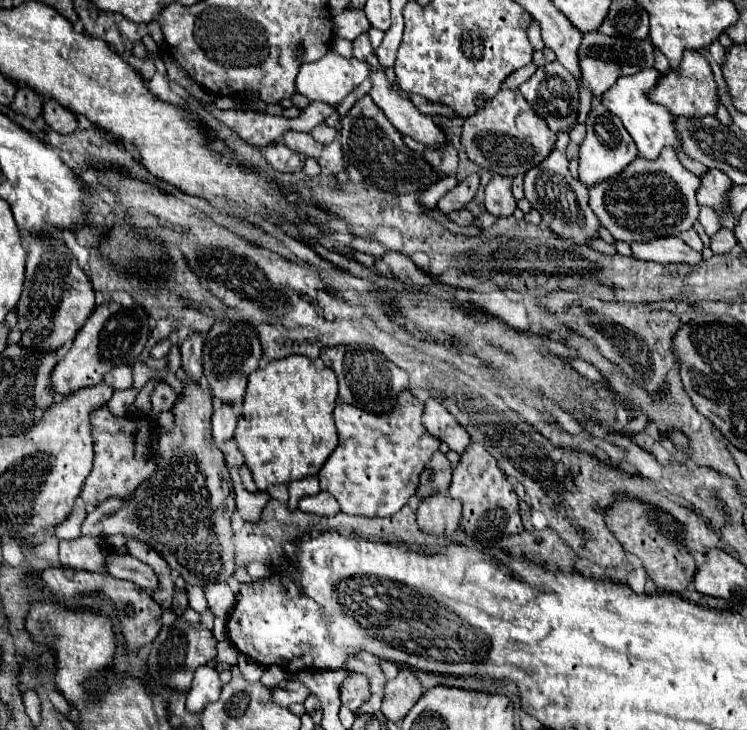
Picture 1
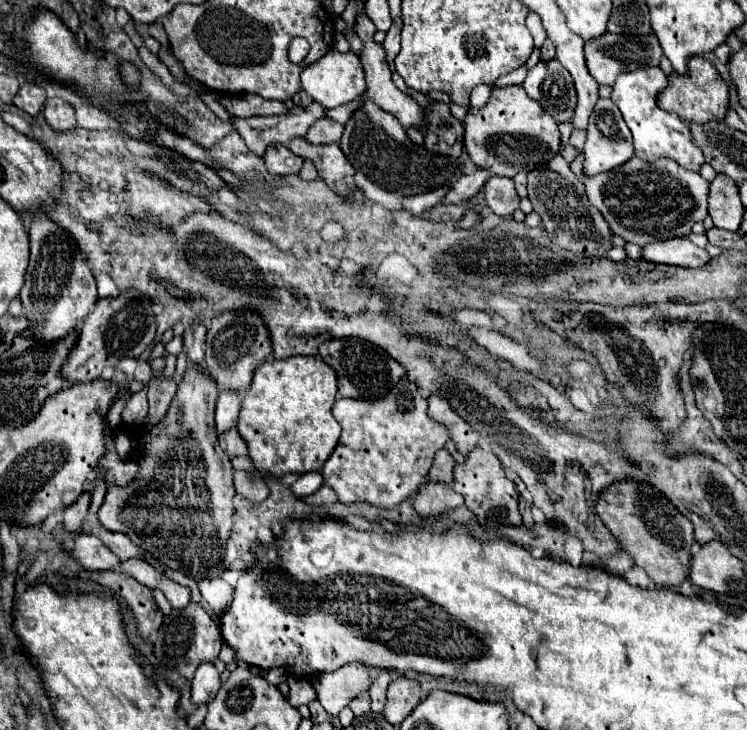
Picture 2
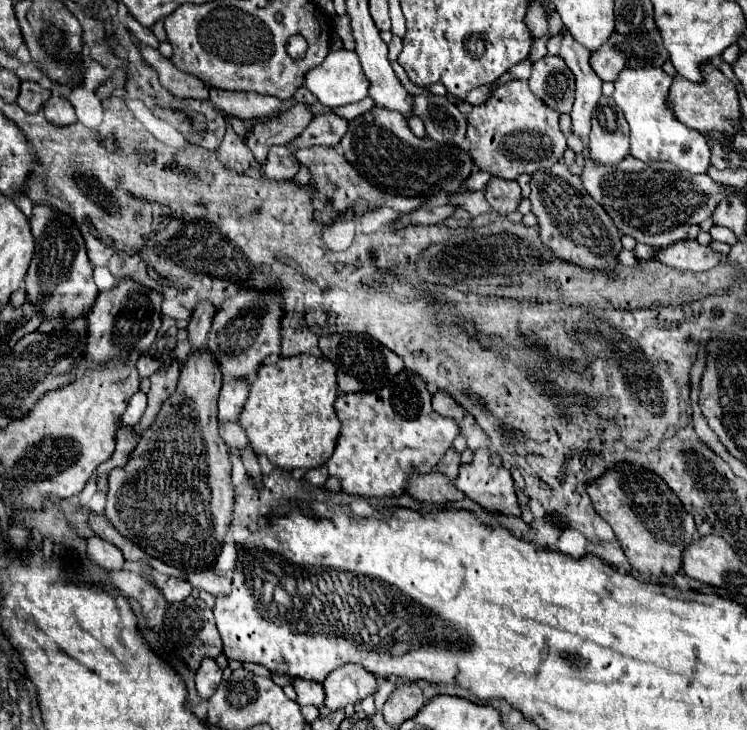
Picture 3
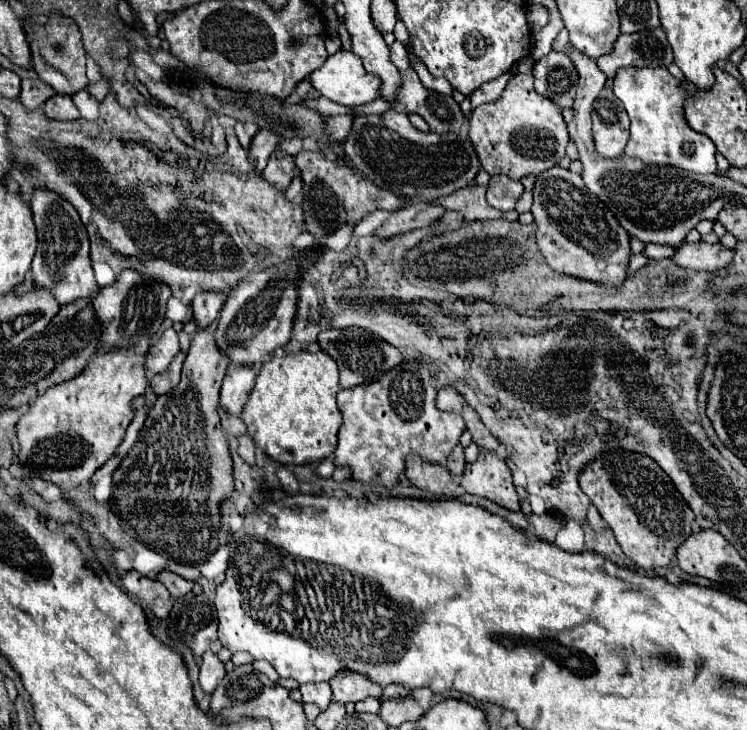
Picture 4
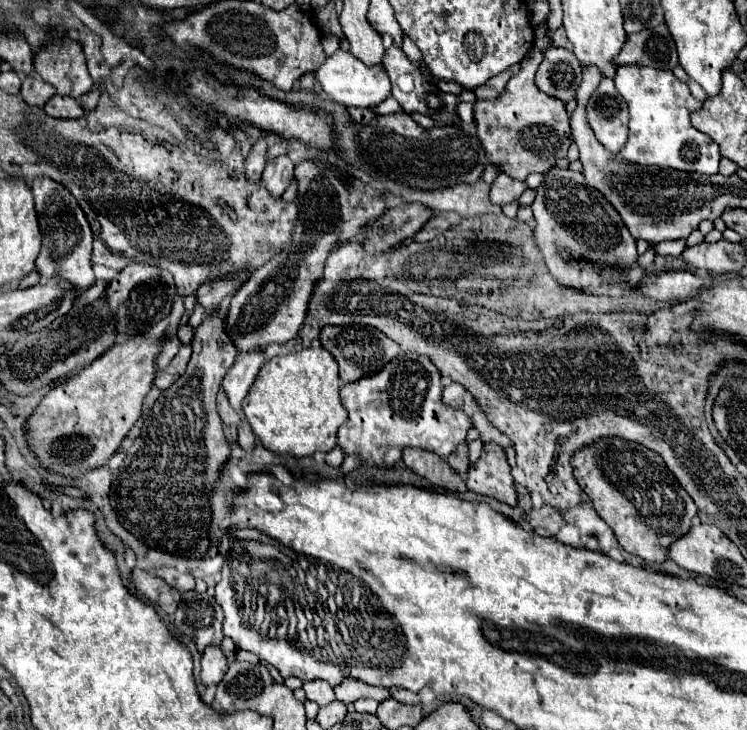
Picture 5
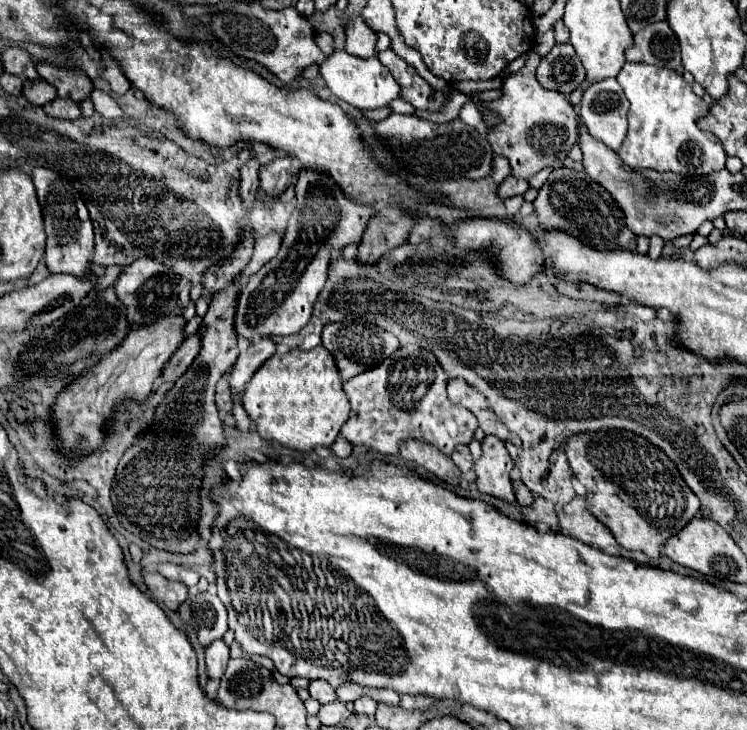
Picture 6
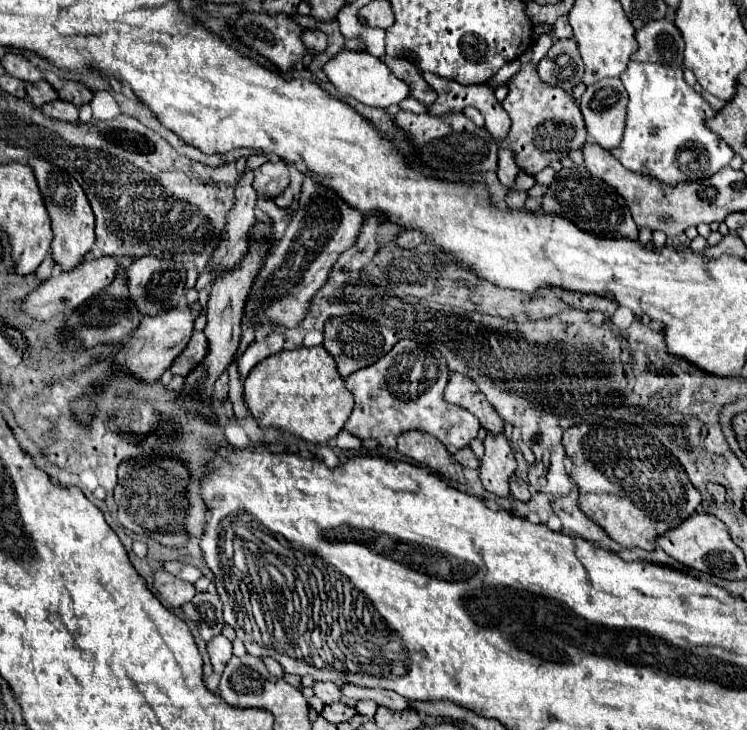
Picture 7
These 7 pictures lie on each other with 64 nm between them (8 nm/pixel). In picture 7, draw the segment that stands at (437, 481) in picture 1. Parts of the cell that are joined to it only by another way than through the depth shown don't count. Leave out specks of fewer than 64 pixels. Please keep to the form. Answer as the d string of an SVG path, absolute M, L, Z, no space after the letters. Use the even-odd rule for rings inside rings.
M462 448L462 450L458 450L456 454L454 454L454 458L456 458L456 462L460 462L464 468L480 468L480 460L474 456L474 452L470 450L470 448Z

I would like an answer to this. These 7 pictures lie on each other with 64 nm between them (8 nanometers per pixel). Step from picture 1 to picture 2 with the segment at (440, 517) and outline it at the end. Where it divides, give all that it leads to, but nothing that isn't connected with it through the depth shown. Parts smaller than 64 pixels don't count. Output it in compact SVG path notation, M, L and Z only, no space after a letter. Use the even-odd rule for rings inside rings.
M424 482L414 494L414 508L420 516L436 516L440 512L452 510L464 502L462 494L454 492L446 482Z

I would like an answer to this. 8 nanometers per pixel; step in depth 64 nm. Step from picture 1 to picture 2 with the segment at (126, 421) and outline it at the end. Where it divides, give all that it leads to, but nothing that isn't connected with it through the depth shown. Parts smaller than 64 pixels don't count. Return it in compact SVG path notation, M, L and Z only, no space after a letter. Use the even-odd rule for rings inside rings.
M106 436L106 448L108 454L100 460L100 466L104 466L106 472L106 482L110 484L118 484L118 486L126 486L130 482L130 478L134 478L134 470L138 470L138 464L134 460L126 460L122 462L116 454L114 442L110 436Z

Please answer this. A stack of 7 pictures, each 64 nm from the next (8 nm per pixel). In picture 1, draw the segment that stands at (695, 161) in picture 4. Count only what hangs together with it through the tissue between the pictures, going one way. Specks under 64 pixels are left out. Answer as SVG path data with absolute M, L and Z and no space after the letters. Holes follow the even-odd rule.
M646 68L638 74L618 78L618 82L602 98L604 106L624 122L626 130L634 138L638 156L648 158L648 160L656 160L660 156L662 148L666 148L666 146L670 146L674 150L682 150L680 134L674 128L674 116L664 106L658 106L658 104L650 102L650 98L648 98L648 92L656 86L658 80L660 80L660 72L656 68Z

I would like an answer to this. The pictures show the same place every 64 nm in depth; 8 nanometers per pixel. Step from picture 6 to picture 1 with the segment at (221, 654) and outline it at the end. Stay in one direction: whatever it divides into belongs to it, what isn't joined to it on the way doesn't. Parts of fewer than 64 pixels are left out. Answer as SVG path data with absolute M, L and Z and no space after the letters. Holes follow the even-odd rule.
M200 666L194 672L194 680L192 680L192 686L188 690L186 708L190 712L202 712L204 706L218 700L220 688L222 688L222 684L218 678L218 670L212 666Z

